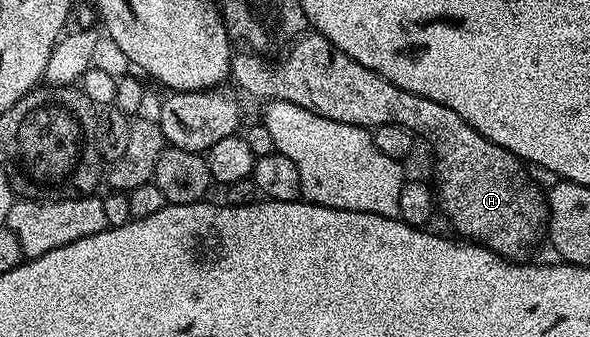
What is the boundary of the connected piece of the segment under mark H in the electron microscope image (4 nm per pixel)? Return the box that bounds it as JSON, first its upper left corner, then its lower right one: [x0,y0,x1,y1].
[230,33,547,260]

